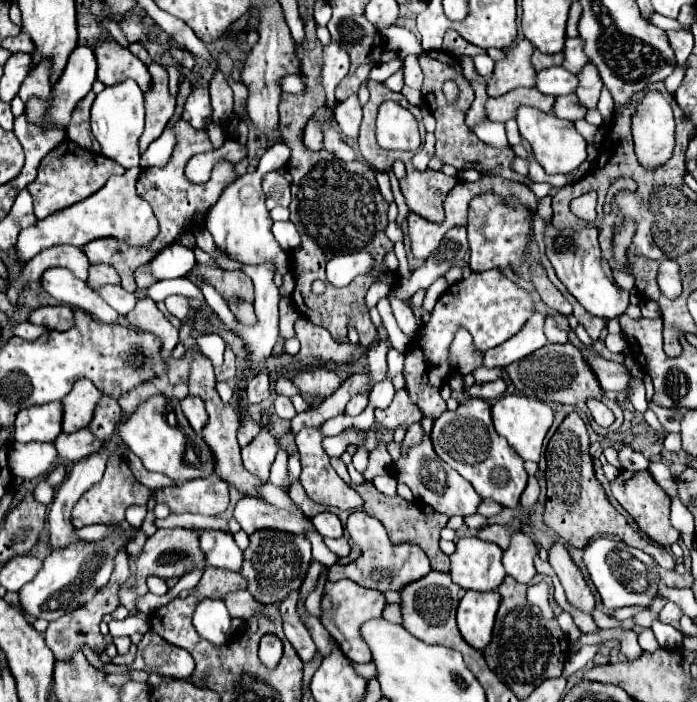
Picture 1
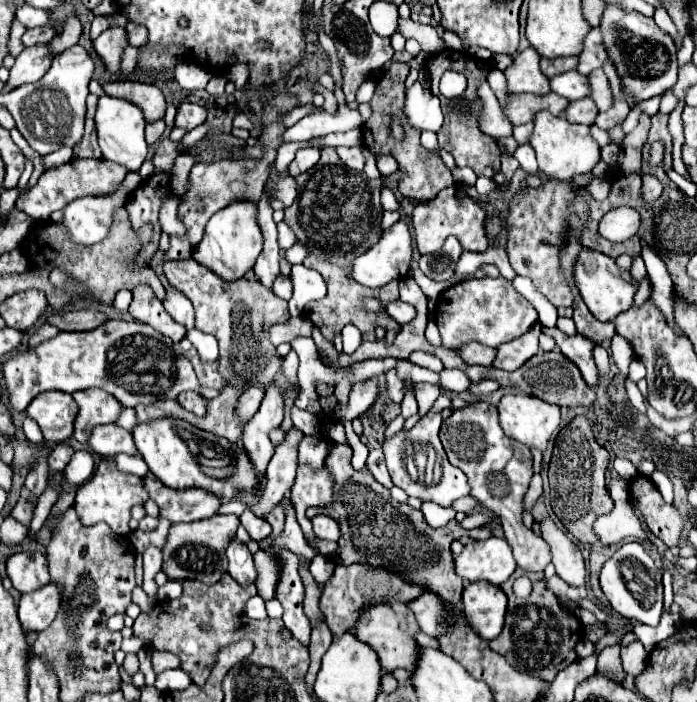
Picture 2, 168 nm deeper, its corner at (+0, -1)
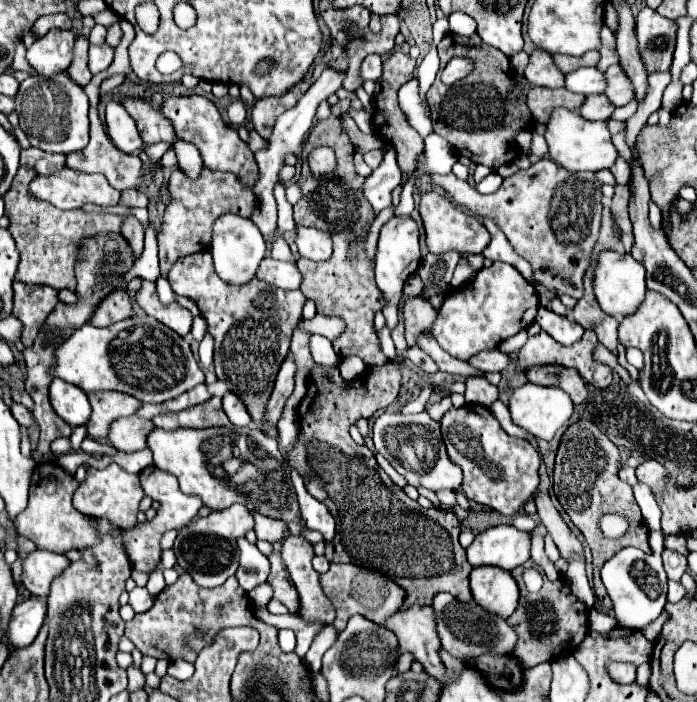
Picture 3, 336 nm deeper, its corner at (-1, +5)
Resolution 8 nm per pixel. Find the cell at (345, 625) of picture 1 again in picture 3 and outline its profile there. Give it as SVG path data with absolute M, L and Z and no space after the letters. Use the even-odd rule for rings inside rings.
M411 606L409 610L399 610L389 620L383 622L399 642L401 652L409 652L417 662L423 664L425 672L437 678L441 684L447 682L445 666L439 658L439 636L435 630L435 616L431 606Z

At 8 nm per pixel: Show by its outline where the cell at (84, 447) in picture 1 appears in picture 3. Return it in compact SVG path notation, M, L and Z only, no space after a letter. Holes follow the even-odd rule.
M139 416L117 418L107 432L107 440L121 452L137 452L147 446L145 436L153 430L151 420L143 420Z

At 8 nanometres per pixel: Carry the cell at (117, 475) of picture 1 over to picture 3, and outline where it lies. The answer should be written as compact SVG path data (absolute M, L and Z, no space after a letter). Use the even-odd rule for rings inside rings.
M111 462L103 470L97 470L97 468L89 468L87 470L85 482L81 482L79 488L75 490L73 506L85 516L109 518L115 526L127 530L127 528L133 528L137 524L139 502L141 502L143 496L145 496L145 492L143 492L143 488L139 484L139 476L137 474L129 474L119 464Z

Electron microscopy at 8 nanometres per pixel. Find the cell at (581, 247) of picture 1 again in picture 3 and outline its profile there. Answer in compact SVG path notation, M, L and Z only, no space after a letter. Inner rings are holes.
M601 252L597 258L595 274L593 274L593 290L601 310L615 318L625 318L627 314L635 312L637 306L645 298L645 268L635 258L629 258L619 252Z

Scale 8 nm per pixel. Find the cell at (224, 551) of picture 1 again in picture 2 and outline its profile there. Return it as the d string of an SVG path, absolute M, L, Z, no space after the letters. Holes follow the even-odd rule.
M234 540L228 550L228 560L230 560L230 566L228 566L228 574L240 584L240 586L248 586L248 584L254 584L256 582L256 566L254 566L254 560L252 560L252 554L248 550L246 544Z

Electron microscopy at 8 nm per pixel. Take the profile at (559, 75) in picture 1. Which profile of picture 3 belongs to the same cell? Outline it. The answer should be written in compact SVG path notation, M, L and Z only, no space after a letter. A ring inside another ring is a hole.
M577 68L565 74L565 88L577 94L601 94L605 90L605 76L597 68Z

